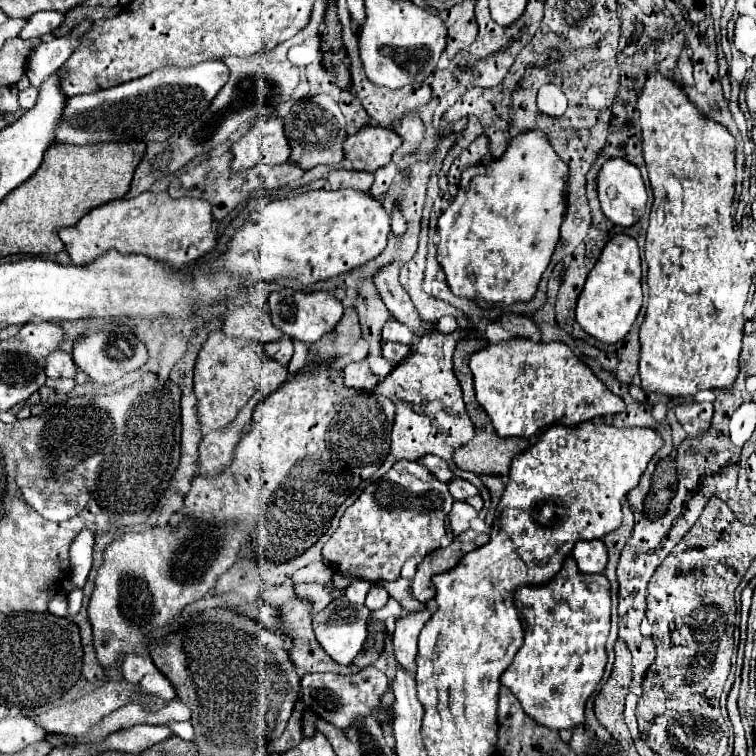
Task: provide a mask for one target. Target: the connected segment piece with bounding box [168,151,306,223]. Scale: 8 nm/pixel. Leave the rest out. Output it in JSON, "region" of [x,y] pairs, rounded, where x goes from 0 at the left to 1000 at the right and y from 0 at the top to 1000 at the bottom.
{"region":[[[299,200],[294,208],[283,208],[283,210],[272,210],[267,213],[262,221],[246,226],[243,231],[233,234],[225,247],[222,247],[222,255],[228,261],[265,261],[265,263],[272,263],[280,269],[280,284],[283,290],[291,295],[296,292],[317,269],[323,269],[325,263],[331,263],[339,253],[344,250],[368,250],[368,247],[378,247],[384,245],[386,239],[397,237],[405,226],[394,218],[394,216],[386,216],[386,213],[378,213],[373,218],[339,218],[339,221],[331,221],[325,226],[310,226],[304,221],[307,216],[307,202]]]}

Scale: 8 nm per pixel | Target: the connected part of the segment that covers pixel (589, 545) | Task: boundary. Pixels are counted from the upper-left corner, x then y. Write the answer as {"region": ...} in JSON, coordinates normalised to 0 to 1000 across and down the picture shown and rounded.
{"region":[[[794,713],[788,716],[765,716],[757,737],[770,758],[796,758],[804,742],[802,724]]]}

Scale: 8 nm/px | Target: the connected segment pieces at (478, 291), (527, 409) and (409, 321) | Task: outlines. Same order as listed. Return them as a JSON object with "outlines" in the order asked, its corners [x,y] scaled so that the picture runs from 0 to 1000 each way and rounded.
{"outlines":[[[[712,171],[680,181],[664,210],[651,213],[646,221],[622,221],[622,226],[611,229],[606,258],[579,290],[579,348],[587,356],[595,385],[603,393],[622,396],[638,409],[646,409],[656,401],[677,403],[685,398],[701,398],[706,393],[714,366],[722,358],[741,316],[738,303],[743,284],[749,282],[749,231],[751,221],[733,202],[722,179]]],[[[680,446],[667,454],[653,454],[624,470],[622,491],[627,496],[630,528],[638,536],[638,541],[646,544],[646,552],[651,554],[651,562],[661,578],[701,581],[704,575],[717,573],[733,560],[765,562],[786,552],[817,549],[828,541],[828,533],[823,530],[823,525],[810,520],[804,512],[799,512],[799,507],[786,496],[786,491],[772,478],[767,478],[759,470],[759,464],[743,451],[706,454],[701,448]]],[[[521,345],[521,348],[513,348],[511,353],[503,353],[500,361],[495,364],[495,372],[497,372],[497,380],[500,380],[513,411],[519,414],[519,419],[524,425],[529,425],[532,430],[537,430],[545,440],[553,440],[558,435],[558,422],[556,422],[542,390],[529,377],[526,361],[529,361],[529,351]]]]}

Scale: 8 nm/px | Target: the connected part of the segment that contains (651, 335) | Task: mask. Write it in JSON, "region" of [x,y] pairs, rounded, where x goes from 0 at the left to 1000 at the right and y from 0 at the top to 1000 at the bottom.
{"region":[[[865,94],[857,97],[854,110],[844,126],[844,147],[847,147],[847,168],[849,168],[849,200],[852,200],[852,213],[865,255],[865,269],[860,276],[860,300],[854,308],[854,324],[852,324],[852,337],[857,343],[857,380],[860,380],[860,396],[854,406],[852,425],[847,430],[847,483],[844,483],[844,496],[849,501],[849,512],[854,517],[870,517],[886,525],[913,525],[921,522],[923,517],[931,515],[963,515],[976,499],[976,470],[981,459],[981,438],[984,438],[984,419],[981,409],[995,377],[995,358],[989,345],[984,345],[981,327],[976,324],[974,311],[958,316],[958,303],[971,303],[968,300],[968,266],[971,266],[971,237],[974,237],[974,184],[971,179],[952,163],[937,157],[929,144],[910,131],[905,118],[878,102],[876,97]]]}

